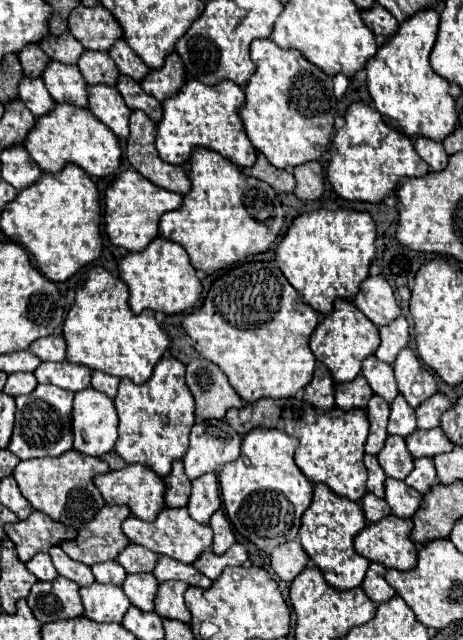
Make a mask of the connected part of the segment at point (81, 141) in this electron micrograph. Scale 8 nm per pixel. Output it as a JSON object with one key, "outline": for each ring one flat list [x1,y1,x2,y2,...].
{"outline":[[58,102,52,112,36,120,34,128,24,140,24,148,28,150,32,160,46,172,58,172,62,164,72,162,96,178,112,174,120,166,122,156,118,138,88,108]]}

